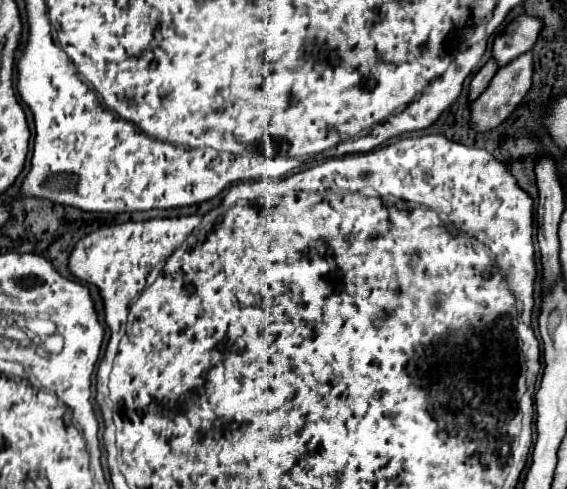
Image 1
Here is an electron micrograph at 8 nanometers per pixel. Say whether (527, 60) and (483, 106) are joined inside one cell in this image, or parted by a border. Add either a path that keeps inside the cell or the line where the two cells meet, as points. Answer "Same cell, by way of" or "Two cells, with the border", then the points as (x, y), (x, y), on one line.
Same cell, by way of (499, 84), (497, 99)

